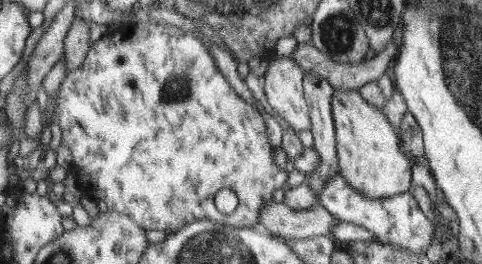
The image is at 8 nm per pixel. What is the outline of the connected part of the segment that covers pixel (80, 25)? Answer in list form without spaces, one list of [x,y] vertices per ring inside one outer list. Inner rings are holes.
[[[75,17],[70,25],[70,31],[64,37],[64,49],[66,66],[66,76],[70,71],[81,67],[87,59],[87,54],[91,49],[89,23],[80,17]]]

